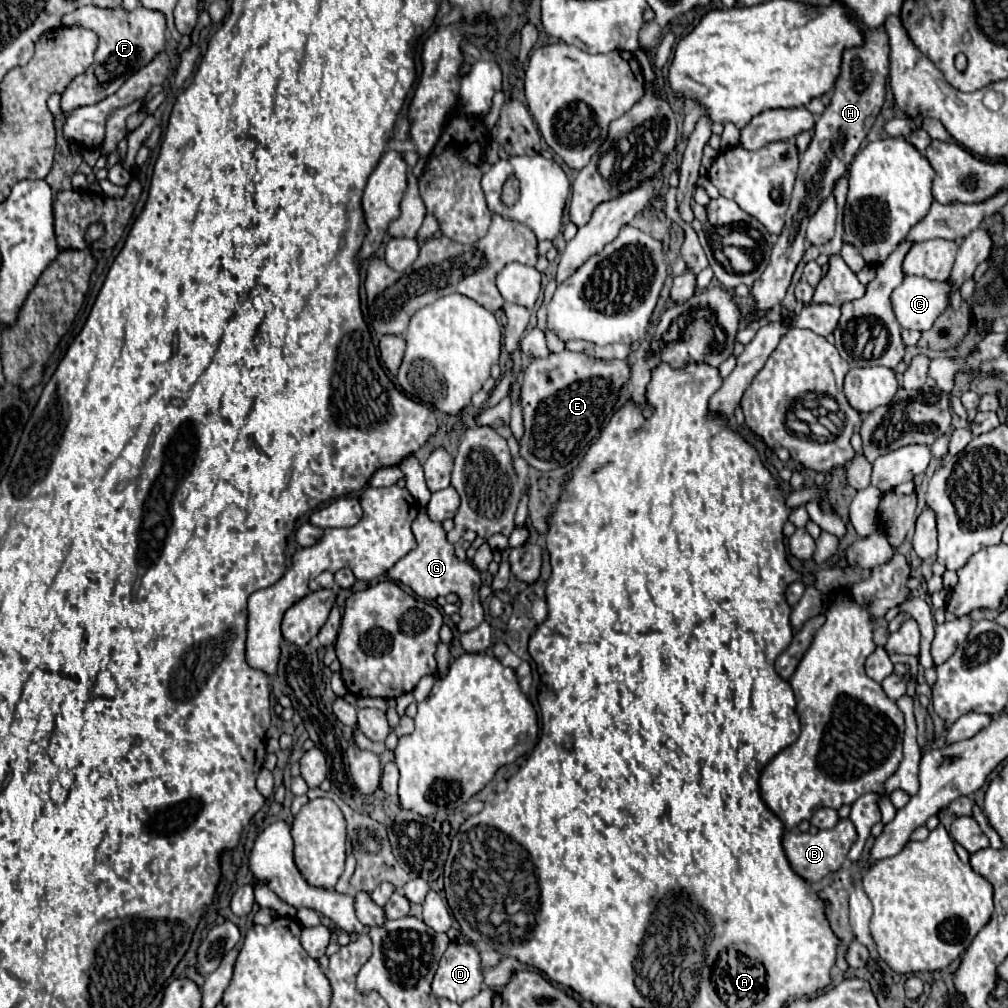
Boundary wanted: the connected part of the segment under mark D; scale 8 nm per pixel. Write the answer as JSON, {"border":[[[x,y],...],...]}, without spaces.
{"border":[[[450,942],[436,970],[432,992],[456,1004],[476,996],[482,986],[482,964],[474,946],[468,942]]]}

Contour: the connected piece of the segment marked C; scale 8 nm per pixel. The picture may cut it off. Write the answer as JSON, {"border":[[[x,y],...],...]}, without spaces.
{"border":[[[908,276],[894,288],[890,302],[900,328],[930,330],[934,320],[948,306],[950,286],[946,282],[932,282],[918,276]]]}

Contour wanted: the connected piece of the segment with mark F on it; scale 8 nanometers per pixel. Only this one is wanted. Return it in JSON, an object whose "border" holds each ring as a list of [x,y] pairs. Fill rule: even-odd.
{"border":[[[94,6],[78,8],[60,20],[62,26],[82,26],[88,30],[94,30],[98,34],[98,48],[94,52],[94,62],[88,66],[88,70],[80,76],[76,76],[68,88],[62,92],[62,112],[72,112],[74,108],[96,104],[98,100],[104,100],[106,96],[114,94],[128,78],[128,74],[138,72],[144,68],[152,58],[164,50],[166,46],[166,16],[158,10],[148,8],[136,8],[134,12],[126,12],[124,8],[114,10],[102,10]]]}

